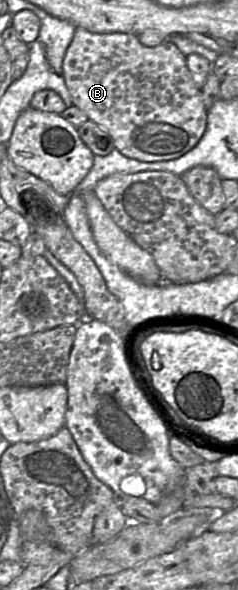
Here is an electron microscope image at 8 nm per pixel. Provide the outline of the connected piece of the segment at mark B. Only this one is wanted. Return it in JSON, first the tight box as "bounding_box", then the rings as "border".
{"bounding_box":[62,27,208,162],"border":[[[76,27],[64,55],[62,69],[73,104],[108,132],[115,148],[128,158],[142,162],[179,158],[198,144],[206,130],[208,110],[203,102],[202,90],[191,77],[186,56],[171,40],[147,47],[131,33],[93,33]]]}

